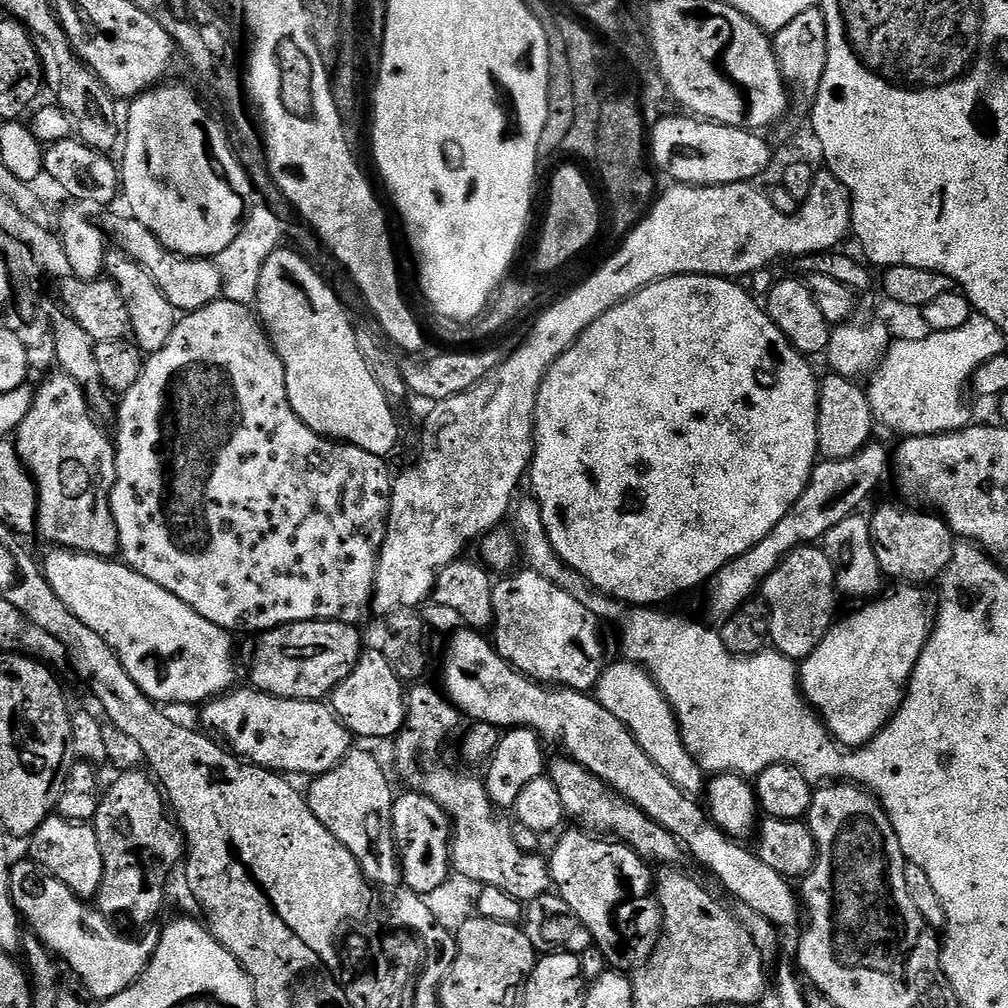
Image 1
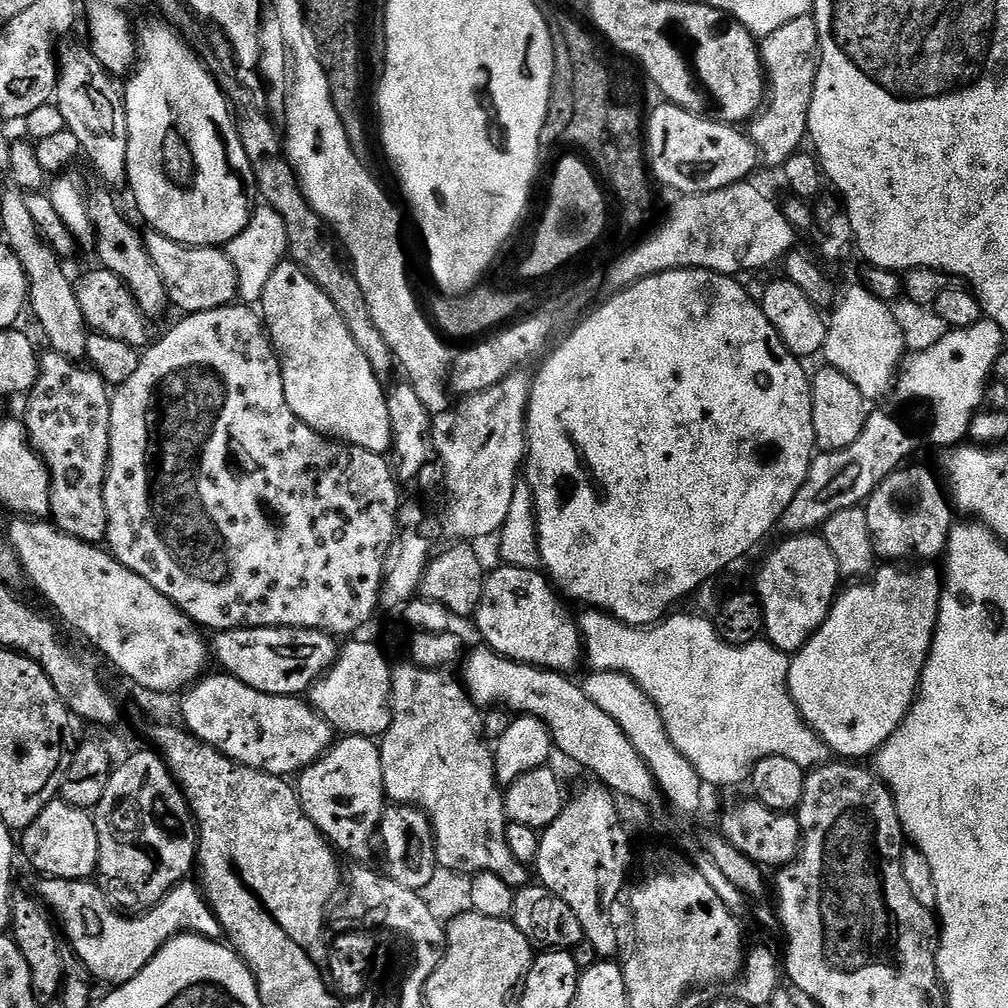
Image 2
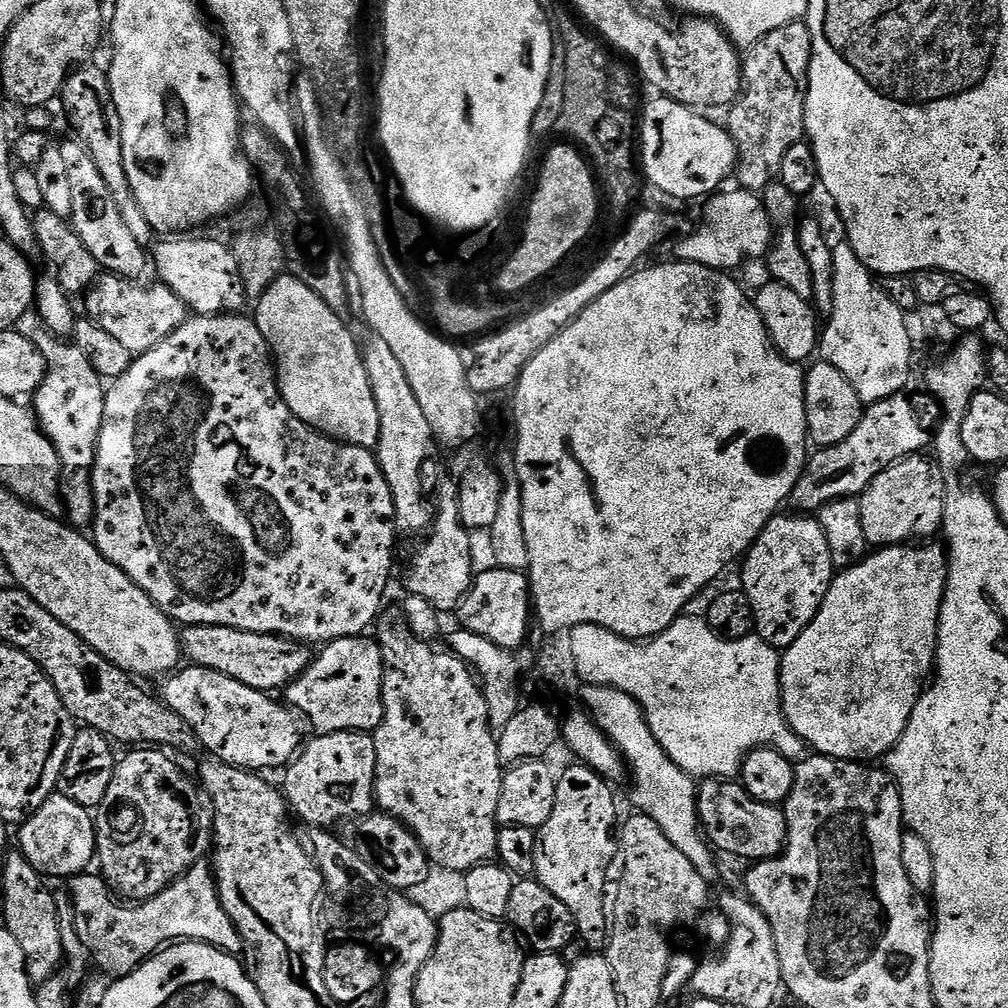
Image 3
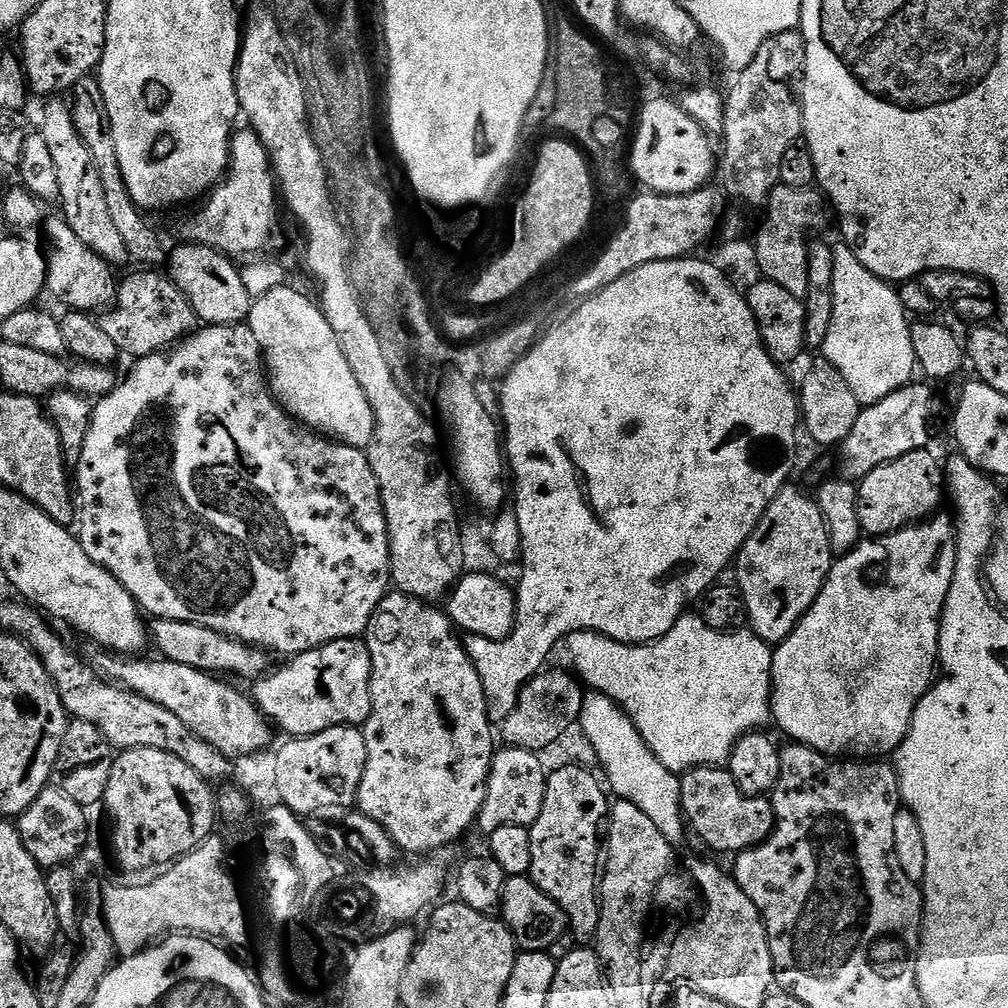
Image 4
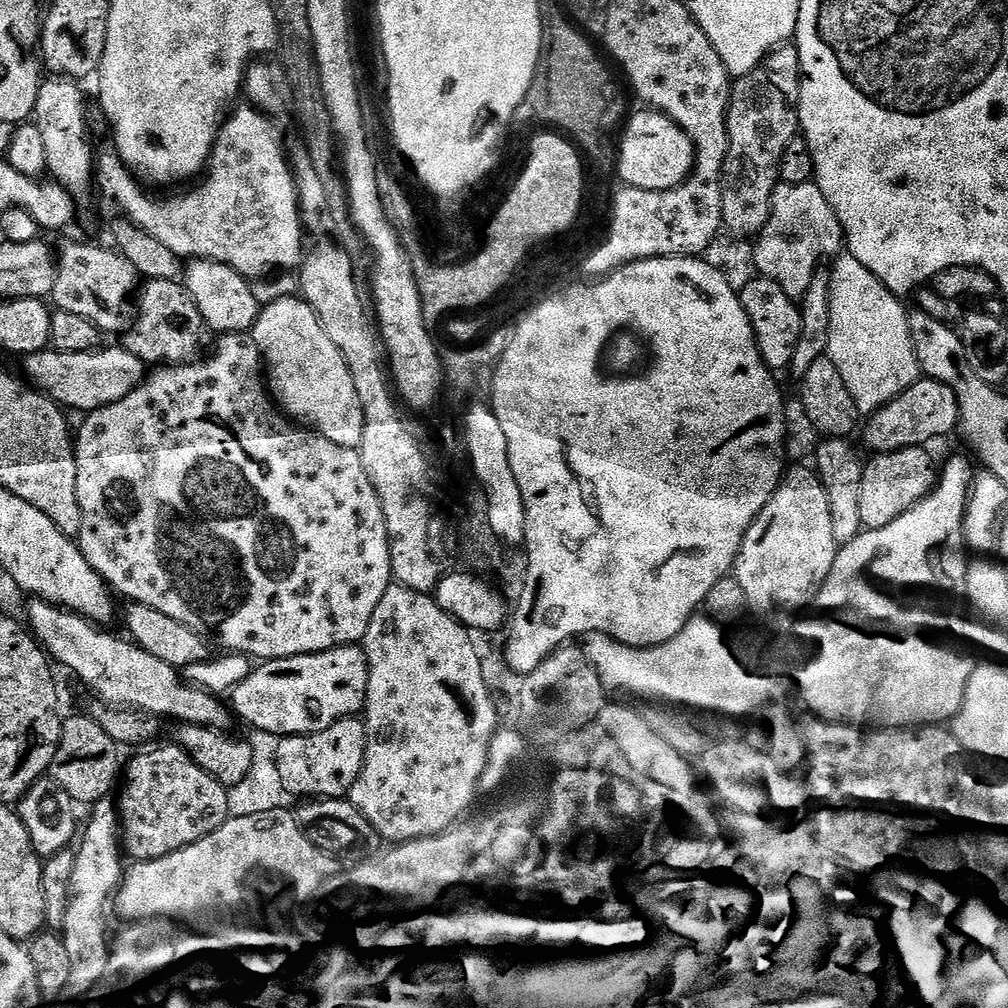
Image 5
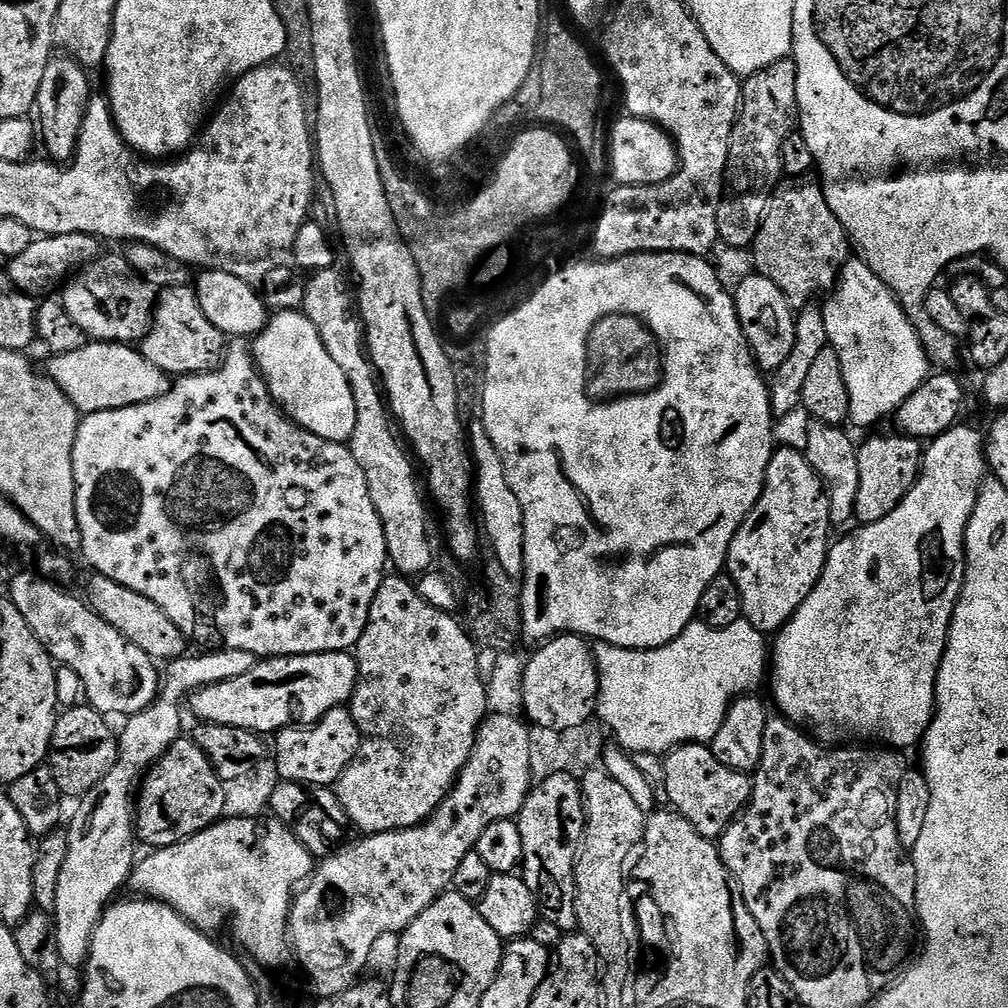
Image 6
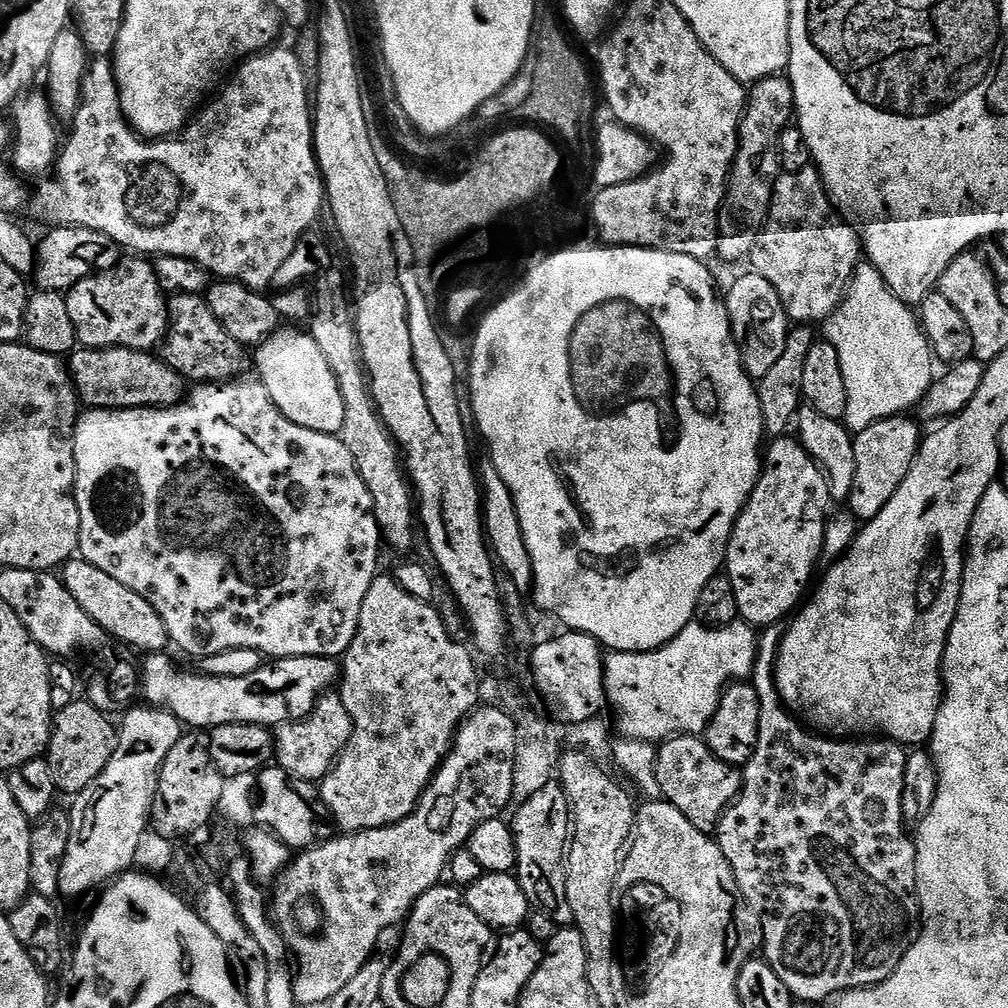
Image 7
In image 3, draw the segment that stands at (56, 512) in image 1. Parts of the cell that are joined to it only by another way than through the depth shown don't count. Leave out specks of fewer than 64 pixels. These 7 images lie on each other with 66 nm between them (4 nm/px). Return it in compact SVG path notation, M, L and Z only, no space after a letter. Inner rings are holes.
M34 310L22 314L14 330L22 334L22 338L30 338L30 342L34 342L48 367L43 382L37 386L34 393L34 415L36 423L40 425L60 459L60 490L67 523L80 530L87 529L96 514L96 503L92 493L92 467L96 461L96 447L102 430L106 381L98 375L94 366L90 366L86 354L78 351L75 343L55 336ZM60 384L69 384L72 388L85 384L88 387L88 397L83 400L72 392L64 396L64 388Z

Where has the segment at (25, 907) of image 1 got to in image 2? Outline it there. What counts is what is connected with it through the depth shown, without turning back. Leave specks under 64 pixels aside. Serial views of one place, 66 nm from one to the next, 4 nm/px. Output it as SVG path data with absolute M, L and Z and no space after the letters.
M55 878L37 880L40 881L34 889L35 895L58 921L63 939L71 945L86 972L88 970L87 975L97 976L107 986L119 986L134 979L155 958L160 947L175 936L191 934L216 938L222 932L212 907L195 883L177 884L143 914L121 914L109 903L104 890L96 882Z

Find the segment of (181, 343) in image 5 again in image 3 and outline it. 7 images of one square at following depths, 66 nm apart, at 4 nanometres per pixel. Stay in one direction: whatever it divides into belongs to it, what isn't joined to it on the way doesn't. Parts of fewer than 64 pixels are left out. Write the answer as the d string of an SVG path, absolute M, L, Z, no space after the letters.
M104 274L99 277L98 283L87 293L84 308L87 319L94 321L98 326L102 326L102 330L107 330L122 346L126 346L126 350L130 350L133 354L141 352L149 352L154 346L158 346L158 342L162 342L170 334L174 334L174 330L178 330L190 319L190 313L186 302L182 302L182 298L178 298L174 294L174 290L170 290L165 284L153 282L149 288L143 288L140 282L125 280L122 276L114 276Z

